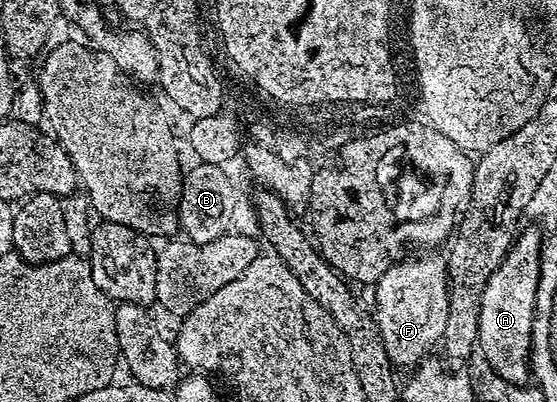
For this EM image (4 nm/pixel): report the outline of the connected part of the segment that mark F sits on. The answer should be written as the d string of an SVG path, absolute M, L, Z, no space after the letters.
M441 256L414 257L411 261L406 260L399 260L397 264L388 267L372 289L374 292L374 305L372 304L374 322L380 327L384 347L388 350L388 359L399 370L406 368L409 370L412 363L421 361L430 350L433 350L430 348L434 344L437 346L441 342L448 316L448 287L443 258Z

